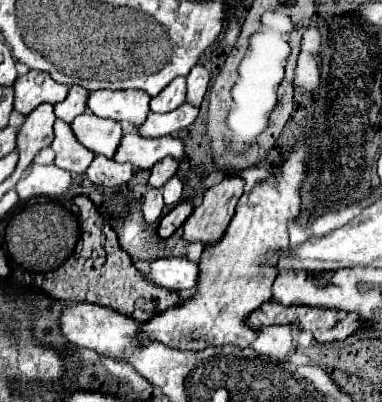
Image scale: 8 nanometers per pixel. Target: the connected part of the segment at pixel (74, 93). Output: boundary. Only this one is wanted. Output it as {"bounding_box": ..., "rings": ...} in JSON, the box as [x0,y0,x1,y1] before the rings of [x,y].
{"bounding_box":[54,85,90,123],"rings":[[[72,85],[68,91],[68,97],[62,103],[54,105],[54,113],[58,119],[64,119],[68,123],[72,123],[78,115],[82,115],[86,111],[86,97],[90,95],[88,89],[80,87],[80,85]]]}

